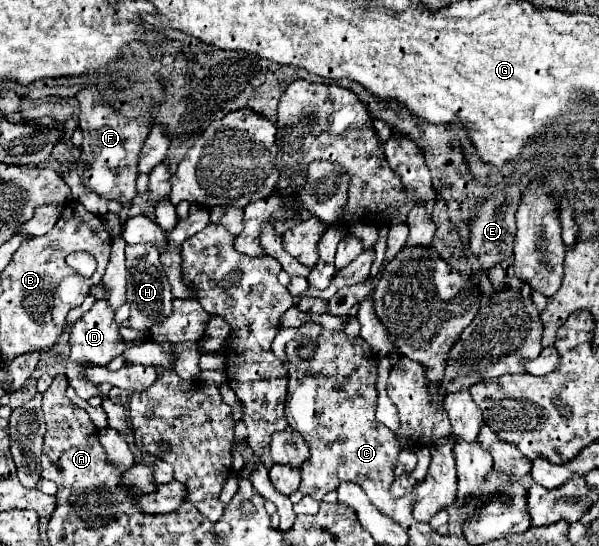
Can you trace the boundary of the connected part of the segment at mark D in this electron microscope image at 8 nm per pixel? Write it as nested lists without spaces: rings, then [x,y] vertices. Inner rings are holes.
[[[97,300],[93,304],[93,308],[89,312],[85,312],[73,326],[71,330],[71,338],[69,338],[69,346],[71,346],[71,354],[69,354],[69,360],[67,360],[67,378],[69,378],[69,384],[75,388],[75,392],[89,400],[93,396],[101,396],[103,400],[107,400],[109,396],[107,394],[101,394],[97,390],[95,384],[91,384],[87,378],[85,378],[85,366],[89,364],[95,365],[107,365],[115,356],[123,354],[125,350],[125,344],[123,344],[123,338],[119,334],[119,326],[115,324],[115,310],[111,308],[111,304],[107,300]]]

